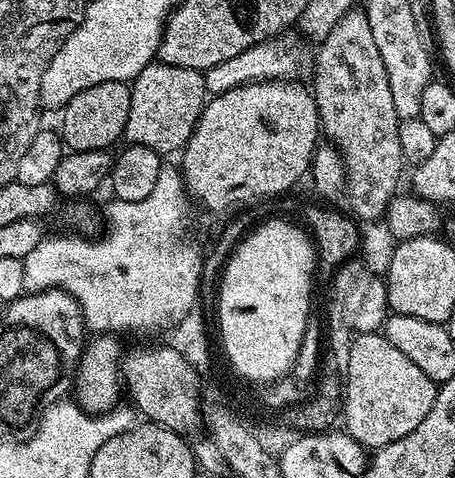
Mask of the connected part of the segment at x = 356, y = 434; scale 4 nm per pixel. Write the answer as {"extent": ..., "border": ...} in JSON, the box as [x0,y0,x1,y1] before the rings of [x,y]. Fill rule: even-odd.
{"extent":[343,333,438,449],"border":[[[383,333],[357,334],[350,345],[348,375],[344,379],[343,430],[365,449],[390,445],[390,441],[418,429],[422,417],[434,405],[437,390],[438,384],[426,377],[410,357],[394,349]]]}

